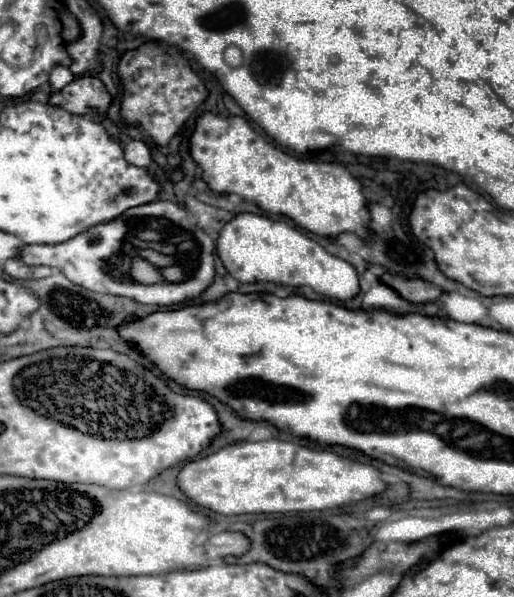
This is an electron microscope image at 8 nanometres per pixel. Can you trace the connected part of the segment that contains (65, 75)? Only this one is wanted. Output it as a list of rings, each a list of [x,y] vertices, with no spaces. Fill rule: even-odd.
[[[57,64],[57,66],[53,66],[53,70],[51,70],[49,82],[51,82],[51,88],[53,88],[53,90],[59,90],[59,88],[63,88],[65,84],[69,84],[73,78],[75,78],[75,76],[69,72],[69,68]]]

